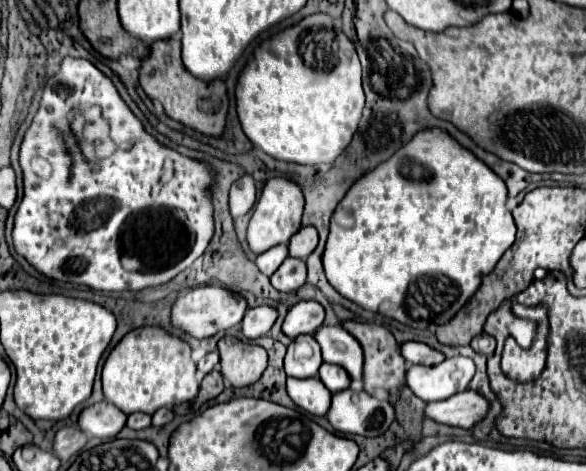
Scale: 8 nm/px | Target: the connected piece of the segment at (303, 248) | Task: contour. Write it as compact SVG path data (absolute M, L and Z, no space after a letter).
M303 226L291 240L289 240L289 256L307 260L307 256L315 250L317 246L317 230L313 226Z

